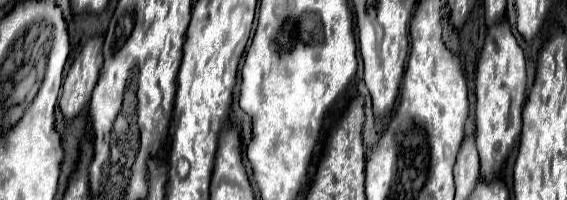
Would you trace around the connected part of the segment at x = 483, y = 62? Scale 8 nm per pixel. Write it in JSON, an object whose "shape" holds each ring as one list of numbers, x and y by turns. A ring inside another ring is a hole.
{"shape":[[503,19,487,31,475,71,475,97,477,97,475,125,477,125,477,151,481,159,483,179,493,179,499,173,509,149,513,147,515,139,521,133,521,109,525,103,525,85,527,85,527,73,525,73,523,49,517,45,509,23]]}

